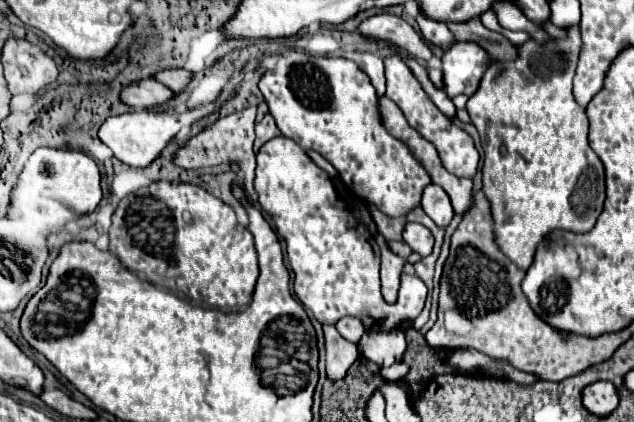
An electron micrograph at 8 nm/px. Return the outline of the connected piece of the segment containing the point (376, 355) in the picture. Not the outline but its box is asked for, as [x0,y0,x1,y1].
[359,329,407,367]

